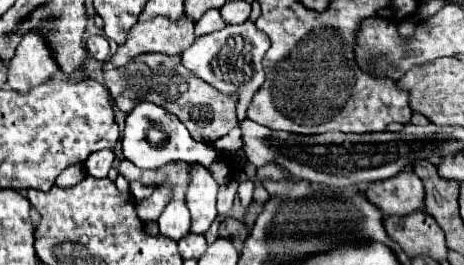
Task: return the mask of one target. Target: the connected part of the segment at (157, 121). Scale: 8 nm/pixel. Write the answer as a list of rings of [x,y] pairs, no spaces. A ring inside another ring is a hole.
[[[143,102],[143,104],[135,106],[135,110],[127,116],[121,146],[123,146],[123,156],[129,162],[133,162],[135,166],[141,166],[141,170],[159,170],[173,160],[185,160],[185,162],[201,164],[201,166],[209,168],[213,164],[213,160],[217,158],[217,152],[211,146],[207,146],[203,142],[195,142],[191,138],[189,130],[179,122],[177,116],[169,114],[167,110],[163,110],[161,106],[155,106],[151,102]],[[155,128],[165,136],[165,140],[153,142],[149,138],[149,132],[155,130]]]

